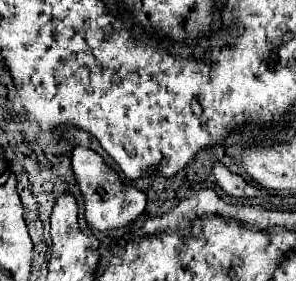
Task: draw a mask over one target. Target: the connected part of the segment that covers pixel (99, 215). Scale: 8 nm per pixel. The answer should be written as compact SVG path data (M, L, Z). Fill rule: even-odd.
M75 147L73 149L73 159L71 159L71 169L75 173L79 191L85 199L85 219L91 229L107 231L107 229L117 229L117 227L127 227L131 221L135 221L143 209L145 209L145 193L133 187L125 187L119 179L119 175L103 163L103 159L87 149L87 147Z

